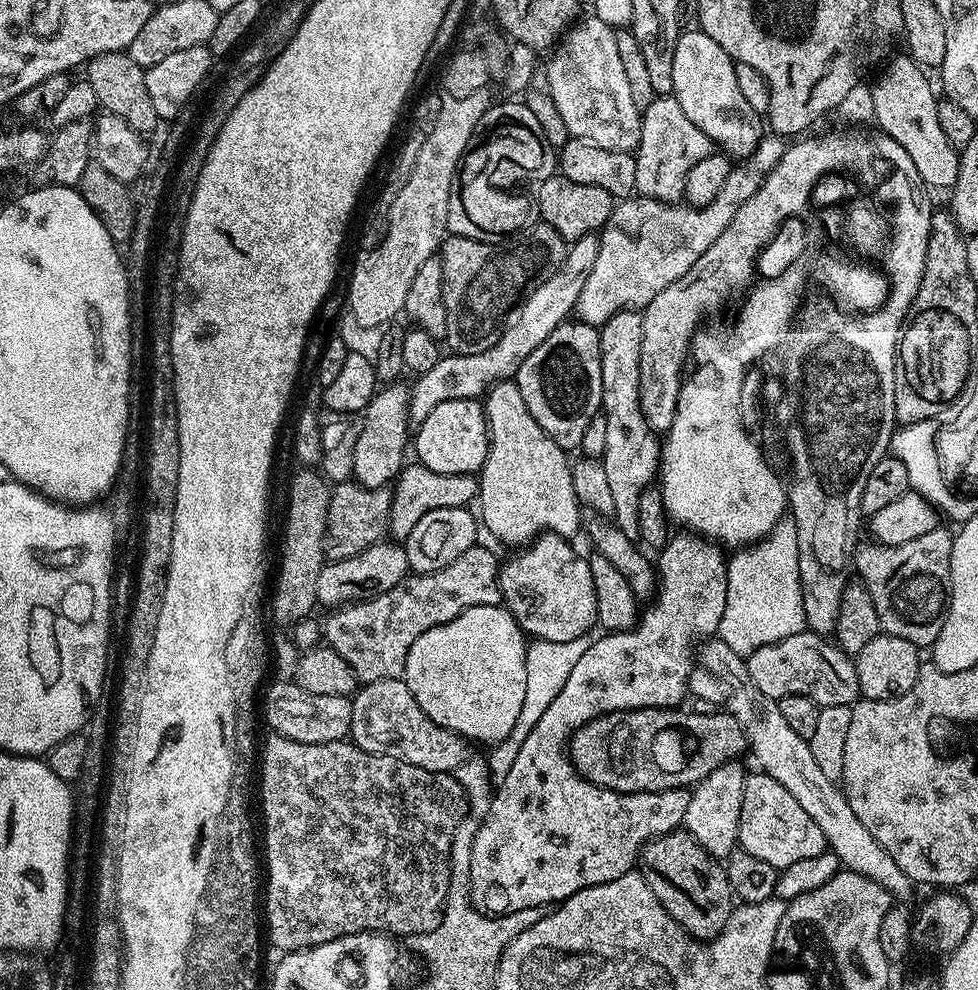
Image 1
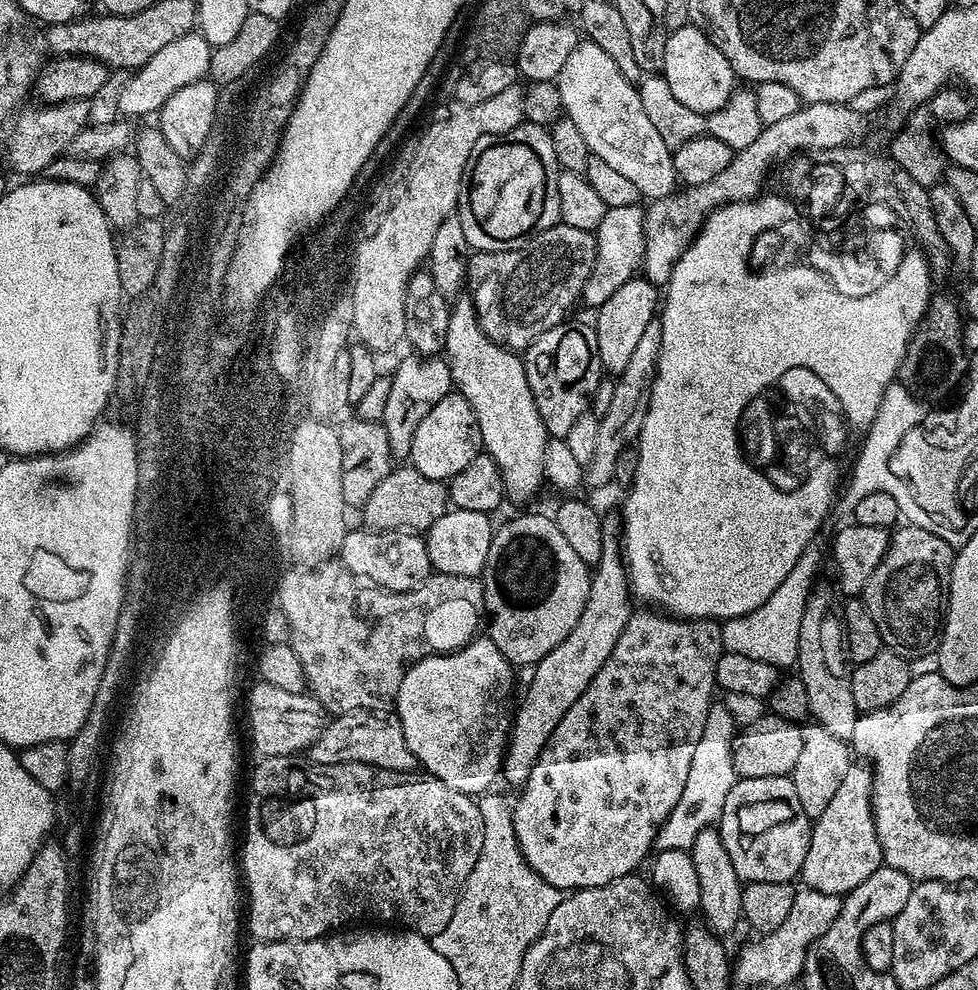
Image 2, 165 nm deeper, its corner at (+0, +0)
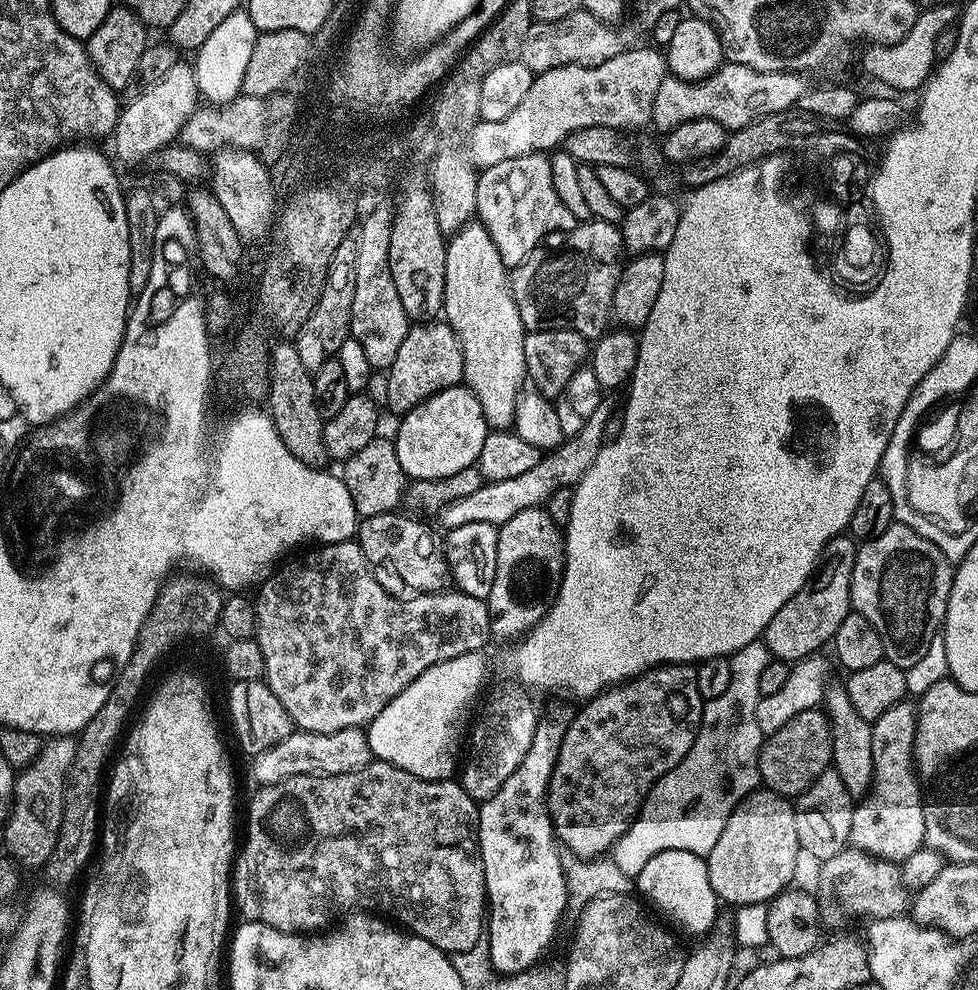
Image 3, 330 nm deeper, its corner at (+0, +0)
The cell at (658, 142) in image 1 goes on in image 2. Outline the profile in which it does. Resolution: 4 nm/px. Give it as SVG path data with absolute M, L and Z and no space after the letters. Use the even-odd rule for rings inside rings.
M645 75L638 87L642 98L642 110L646 110L646 118L650 118L650 122L654 122L658 134L662 134L664 141L673 150L682 146L682 142L695 136L717 136L734 150L750 146L750 142L754 142L754 138L758 138L762 125L758 118L755 91L737 90L733 92L726 107L718 109L717 112L695 112L690 110L690 106L682 106L682 102L678 102L678 98L674 98L674 93L671 92L668 83L664 81L663 75Z

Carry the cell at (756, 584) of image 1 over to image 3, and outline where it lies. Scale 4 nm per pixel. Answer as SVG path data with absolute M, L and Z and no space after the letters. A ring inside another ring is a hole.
M763 639L750 642L750 646L742 646L742 650L733 652L728 665L730 666L730 686L726 686L723 694L718 698L707 701L704 713L700 719L700 730L694 738L694 746L648 792L643 804L640 805L640 814L633 820L626 834L610 850L610 858L622 870L622 874L636 878L646 862L654 855L666 850L684 850L707 858L710 850L714 850L714 842L722 834L730 814L747 798L751 792L761 787L760 779L760 746L766 737L762 730L758 730L756 707L762 695L760 689L760 675L768 668L770 653Z

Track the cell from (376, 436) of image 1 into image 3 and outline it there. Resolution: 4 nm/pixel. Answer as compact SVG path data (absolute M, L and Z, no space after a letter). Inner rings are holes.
M420 322L409 327L402 346L398 346L398 355L386 369L388 385L384 396L388 399L388 408L395 414L414 410L426 398L438 394L447 388L457 387L464 379L462 346L454 330L446 322Z

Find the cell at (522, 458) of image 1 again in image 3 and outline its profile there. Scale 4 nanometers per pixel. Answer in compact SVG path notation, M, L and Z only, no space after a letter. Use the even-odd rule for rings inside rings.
M473 222L450 237L446 244L446 282L444 283L444 307L442 316L452 327L462 346L464 363L463 383L478 398L482 414L489 429L508 430L514 422L514 410L520 393L526 384L526 354L524 353L525 331L518 308L514 306L512 291L508 286L509 273L483 224Z

